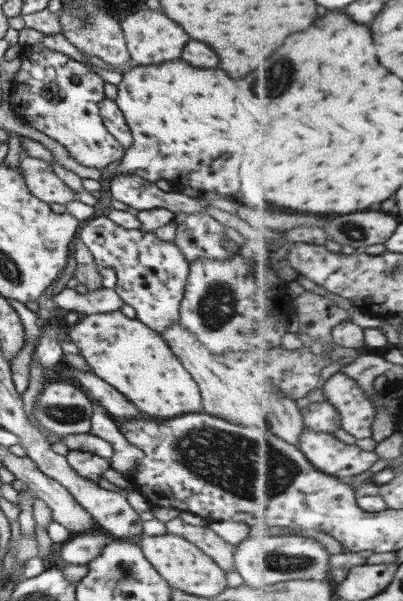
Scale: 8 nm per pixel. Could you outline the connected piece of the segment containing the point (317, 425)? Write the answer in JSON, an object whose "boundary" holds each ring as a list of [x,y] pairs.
{"boundary":[[[326,398],[302,409],[302,415],[304,425],[318,432],[336,435],[343,427],[339,411]]]}

